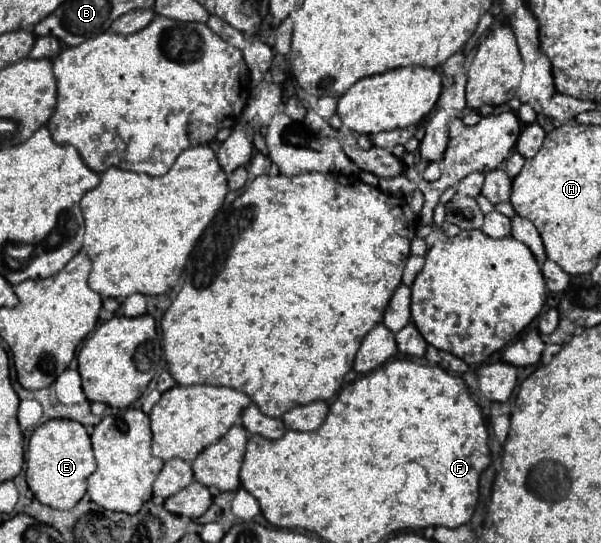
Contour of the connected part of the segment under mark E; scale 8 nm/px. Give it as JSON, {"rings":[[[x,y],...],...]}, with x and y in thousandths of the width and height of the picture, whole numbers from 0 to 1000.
{"rings":[[[78,773],[52,796],[45,818],[45,895],[58,906],[68,928],[92,936],[118,936],[145,902],[145,880],[158,866],[158,840],[151,829],[151,810],[138,781],[128,773]]]}

